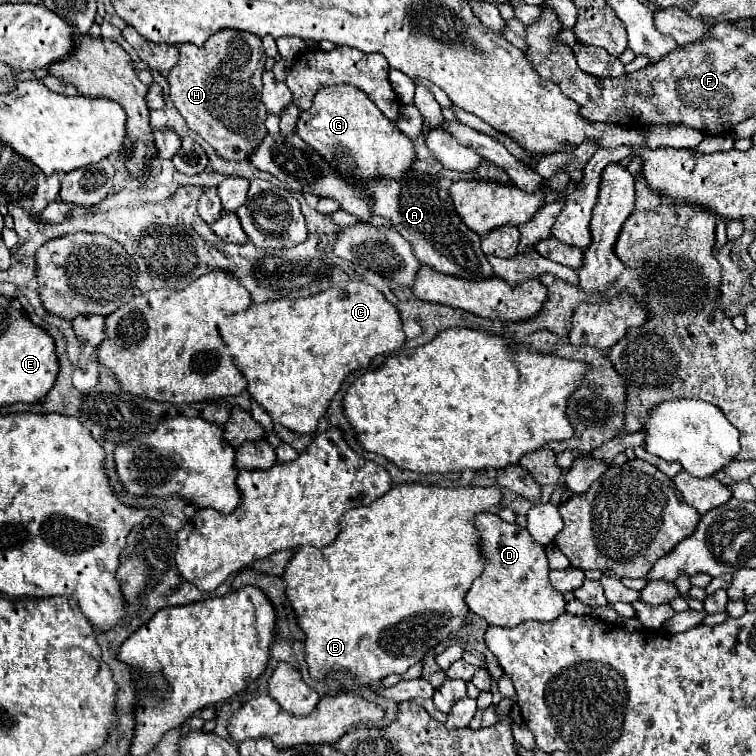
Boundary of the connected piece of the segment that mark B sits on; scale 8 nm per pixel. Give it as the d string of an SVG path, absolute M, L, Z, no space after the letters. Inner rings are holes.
M398 484L370 506L344 512L342 530L330 546L298 548L284 572L284 580L286 596L306 634L310 676L324 678L328 670L344 668L350 670L358 682L372 684L390 674L406 672L422 660L428 650L458 632L470 612L466 594L486 566L474 518L500 504L502 490L498 486L440 488Z

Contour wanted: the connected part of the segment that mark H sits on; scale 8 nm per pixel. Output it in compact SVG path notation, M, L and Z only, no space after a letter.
M218 30L214 36L206 40L204 46L180 44L178 46L180 60L166 76L170 84L170 100L178 108L178 112L186 118L188 126L200 134L222 158L226 160L246 160L248 152L260 144L266 136L266 108L260 100L262 88L262 70L266 64L266 52L262 48L262 40L250 32L240 30Z

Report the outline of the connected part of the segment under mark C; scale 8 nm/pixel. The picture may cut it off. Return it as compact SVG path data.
M348 280L342 286L328 288L308 298L278 298L252 304L244 312L226 316L218 328L222 340L226 340L228 350L236 358L238 368L248 378L250 396L270 412L276 424L300 434L308 434L318 428L318 422L326 414L330 400L352 372L368 368L376 356L404 346L400 312L378 288L364 280Z

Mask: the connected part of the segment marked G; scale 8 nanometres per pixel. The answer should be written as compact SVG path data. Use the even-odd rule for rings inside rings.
M348 84L320 88L312 100L312 106L300 112L296 134L320 152L336 170L346 176L360 176L364 180L374 176L400 178L416 158L412 140L402 134L360 88Z

